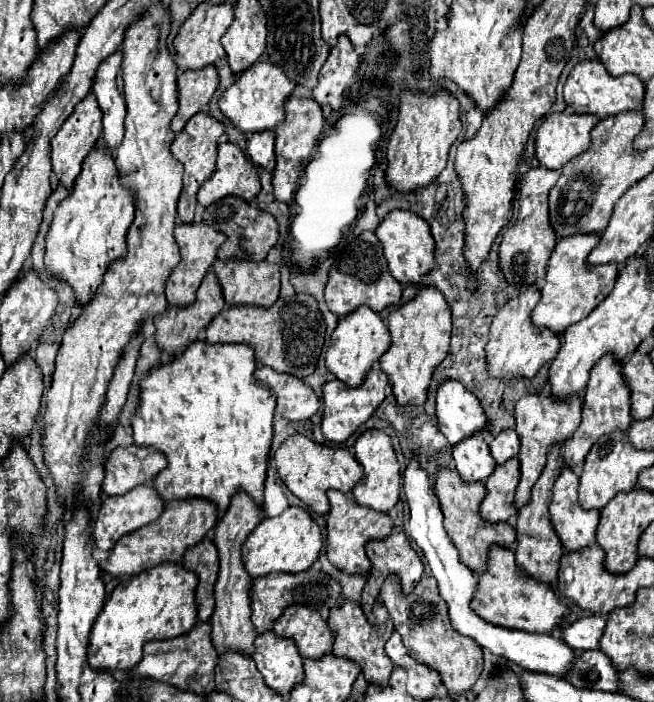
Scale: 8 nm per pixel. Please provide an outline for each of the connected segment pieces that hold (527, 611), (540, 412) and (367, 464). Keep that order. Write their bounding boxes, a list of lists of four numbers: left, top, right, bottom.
[[471,547,569,633],[515,393,583,507],[353,429,401,511]]

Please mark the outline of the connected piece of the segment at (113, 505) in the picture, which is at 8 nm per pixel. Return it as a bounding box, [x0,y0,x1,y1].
[93,483,165,551]

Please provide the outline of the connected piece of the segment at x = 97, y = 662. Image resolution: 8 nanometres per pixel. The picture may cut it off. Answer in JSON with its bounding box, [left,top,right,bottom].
[89,563,197,671]

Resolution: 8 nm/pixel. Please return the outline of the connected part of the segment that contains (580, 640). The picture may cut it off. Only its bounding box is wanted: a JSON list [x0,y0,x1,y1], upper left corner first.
[563,615,605,651]

